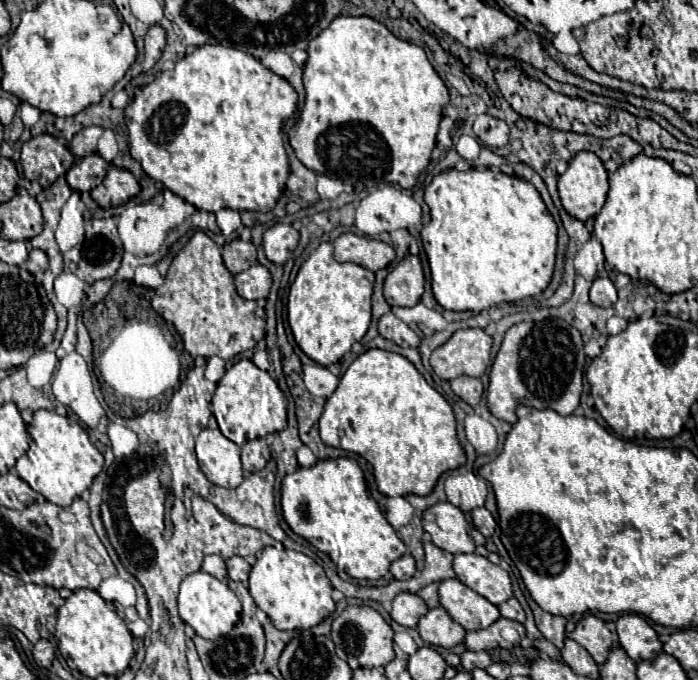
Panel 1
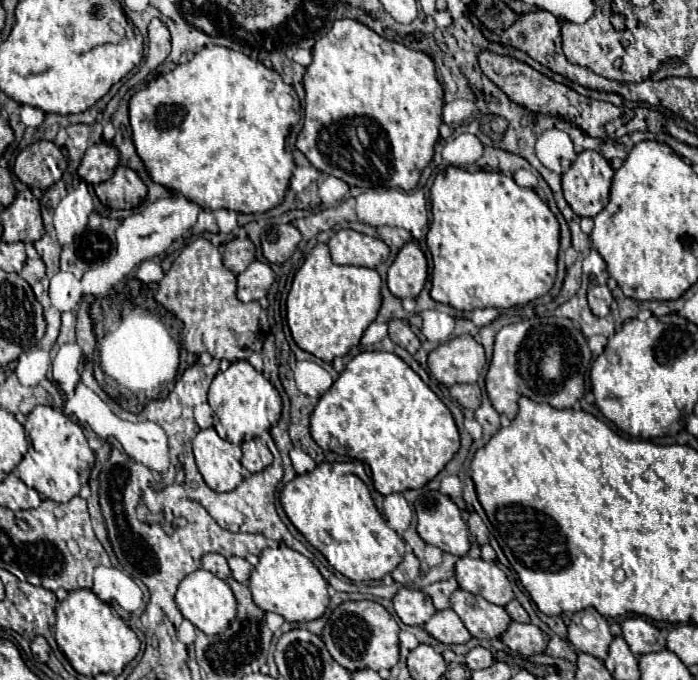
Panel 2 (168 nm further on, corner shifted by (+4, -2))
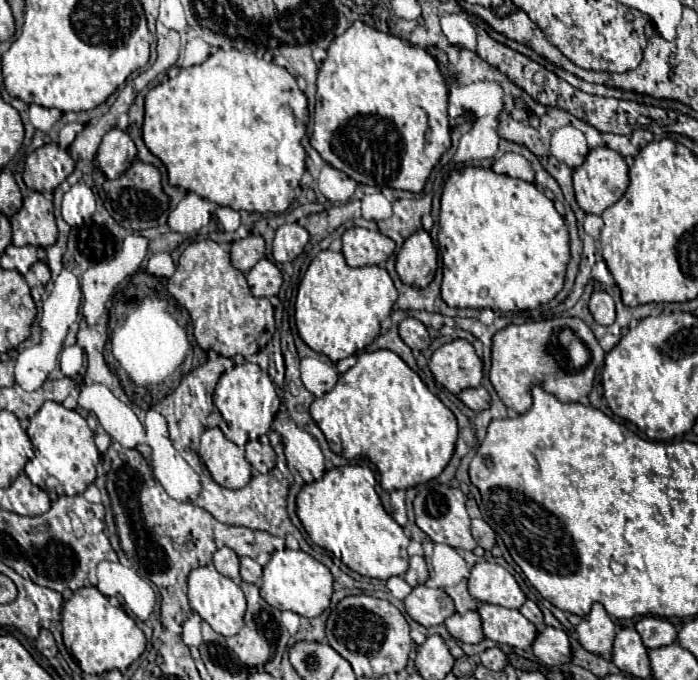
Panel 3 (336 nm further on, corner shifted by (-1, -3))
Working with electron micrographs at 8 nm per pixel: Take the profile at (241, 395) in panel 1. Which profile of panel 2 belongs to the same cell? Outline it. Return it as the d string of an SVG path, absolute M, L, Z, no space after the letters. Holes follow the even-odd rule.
M236 361L214 377L208 391L208 403L216 413L216 432L230 443L244 443L258 437L262 431L268 431L278 423L282 411L282 399L274 385L264 379L264 375L256 371L248 361Z

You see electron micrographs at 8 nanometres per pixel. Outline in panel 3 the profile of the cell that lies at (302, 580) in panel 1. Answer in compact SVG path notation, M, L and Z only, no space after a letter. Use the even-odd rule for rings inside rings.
M277 550L271 554L271 560L263 566L261 576L261 598L277 608L277 610L291 610L305 618L315 618L323 610L329 608L333 594L333 576L327 566L317 562L303 550Z

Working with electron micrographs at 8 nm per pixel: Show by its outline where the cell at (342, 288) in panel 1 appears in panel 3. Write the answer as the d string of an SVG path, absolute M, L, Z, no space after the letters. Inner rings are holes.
M323 250L315 256L315 260L311 262L311 266L307 268L305 276L299 282L299 292L295 300L295 322L299 336L311 350L325 354L331 362L339 362L341 358L353 356L357 350L363 350L379 336L381 332L379 322L391 314L395 300L397 300L397 290L385 268L381 266L349 268L341 252Z

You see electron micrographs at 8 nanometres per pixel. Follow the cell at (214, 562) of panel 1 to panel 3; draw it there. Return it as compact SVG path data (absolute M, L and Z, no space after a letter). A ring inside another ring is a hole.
M219 548L213 554L213 566L227 578L231 578L233 582L241 582L239 576L239 556L231 550L231 548Z

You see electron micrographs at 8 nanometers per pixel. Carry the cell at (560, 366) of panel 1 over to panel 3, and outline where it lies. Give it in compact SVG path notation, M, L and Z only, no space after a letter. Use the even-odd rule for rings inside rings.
M561 317L541 321L529 320L521 326L507 326L493 336L493 354L491 354L489 378L491 378L491 384L497 392L497 396L503 400L503 404L507 408L513 408L517 414L523 414L532 405L531 388L533 386L541 386L545 392L557 396L561 402L577 402L581 396L587 396L593 388L597 366L603 364L603 356L605 356L605 352L601 350L591 328L579 318ZM563 328L571 328L583 340L583 344L587 344L587 348L589 348L591 360L579 372L569 372L569 368L565 368L549 352L551 334L555 334L557 330L563 330Z

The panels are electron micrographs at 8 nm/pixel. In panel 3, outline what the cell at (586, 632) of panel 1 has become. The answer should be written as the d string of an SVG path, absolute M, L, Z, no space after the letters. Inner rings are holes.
M593 604L591 612L583 616L581 624L577 626L577 636L585 650L599 656L611 656L615 640L615 624L601 604Z

